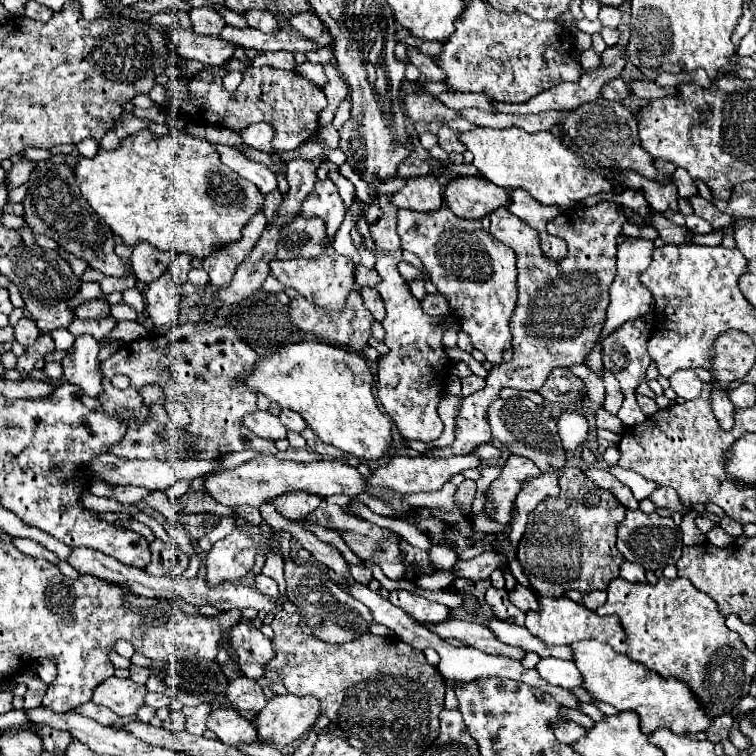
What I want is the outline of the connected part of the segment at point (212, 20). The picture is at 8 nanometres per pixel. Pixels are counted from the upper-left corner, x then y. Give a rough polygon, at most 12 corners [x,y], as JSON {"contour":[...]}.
{"contour":[[193,8],[189,18],[197,34],[219,36],[225,20],[213,8]]}

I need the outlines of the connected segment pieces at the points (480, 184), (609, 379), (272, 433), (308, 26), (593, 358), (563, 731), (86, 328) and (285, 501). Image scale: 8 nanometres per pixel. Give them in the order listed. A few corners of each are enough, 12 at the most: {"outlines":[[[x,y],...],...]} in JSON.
{"outlines":[[[457,176],[445,188],[459,218],[509,204],[509,192],[483,176]],[[603,368],[607,390],[603,408],[615,414],[623,404],[617,378]],[[271,412],[243,418],[251,432],[269,440],[287,438],[285,426]],[[315,14],[291,16],[289,24],[305,38],[317,40],[325,26]],[[601,342],[585,360],[591,370],[601,374]],[[557,722],[555,736],[565,744],[575,744],[585,736],[585,728]],[[113,316],[97,320],[75,318],[67,328],[73,336],[89,334],[107,340],[117,326]],[[285,492],[275,508],[289,520],[305,518],[319,496]]]}

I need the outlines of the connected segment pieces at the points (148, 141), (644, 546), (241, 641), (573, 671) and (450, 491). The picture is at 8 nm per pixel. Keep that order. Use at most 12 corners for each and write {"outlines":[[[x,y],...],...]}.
{"outlines":[[[185,132],[79,158],[127,246],[209,258],[263,208]],[[627,510],[617,550],[645,570],[681,556],[669,516]],[[249,620],[229,628],[239,668],[265,676],[273,644]],[[541,658],[537,672],[563,688],[581,688],[583,676],[569,660]],[[447,482],[429,494],[409,494],[413,508],[453,510],[457,486]]]}

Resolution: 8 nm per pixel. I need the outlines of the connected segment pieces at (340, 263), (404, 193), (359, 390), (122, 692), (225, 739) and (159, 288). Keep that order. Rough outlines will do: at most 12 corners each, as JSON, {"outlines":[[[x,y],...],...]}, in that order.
{"outlines":[[[333,250],[271,262],[271,274],[323,308],[345,308],[353,262]],[[431,174],[409,178],[393,194],[397,208],[435,212],[441,184]],[[287,344],[245,384],[365,462],[391,420],[359,352]],[[111,676],[91,700],[117,716],[143,706],[147,688],[129,678]],[[217,708],[207,728],[225,746],[257,742],[253,722],[237,710]],[[169,276],[147,284],[155,326],[177,326],[181,298]]]}

